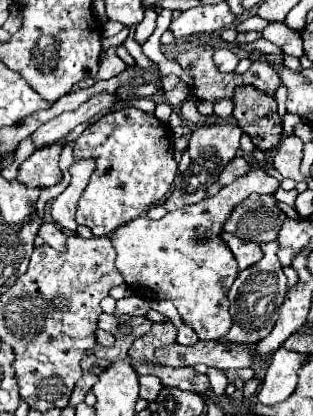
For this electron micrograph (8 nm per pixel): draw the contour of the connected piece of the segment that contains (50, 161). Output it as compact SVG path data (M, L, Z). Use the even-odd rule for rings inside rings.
M61 147L37 149L29 159L25 159L19 167L17 181L29 187L49 187L61 179L59 171L59 155Z

